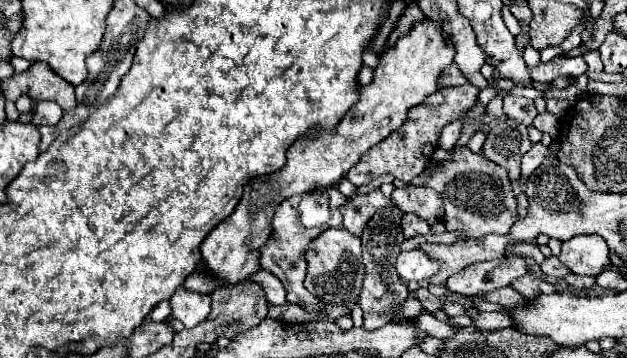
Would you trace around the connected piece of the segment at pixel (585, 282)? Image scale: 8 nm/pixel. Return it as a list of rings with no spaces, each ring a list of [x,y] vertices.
[[[569,274],[565,280],[567,280],[569,286],[579,288],[579,290],[587,290],[587,288],[595,286],[595,276],[575,276],[575,274]]]

